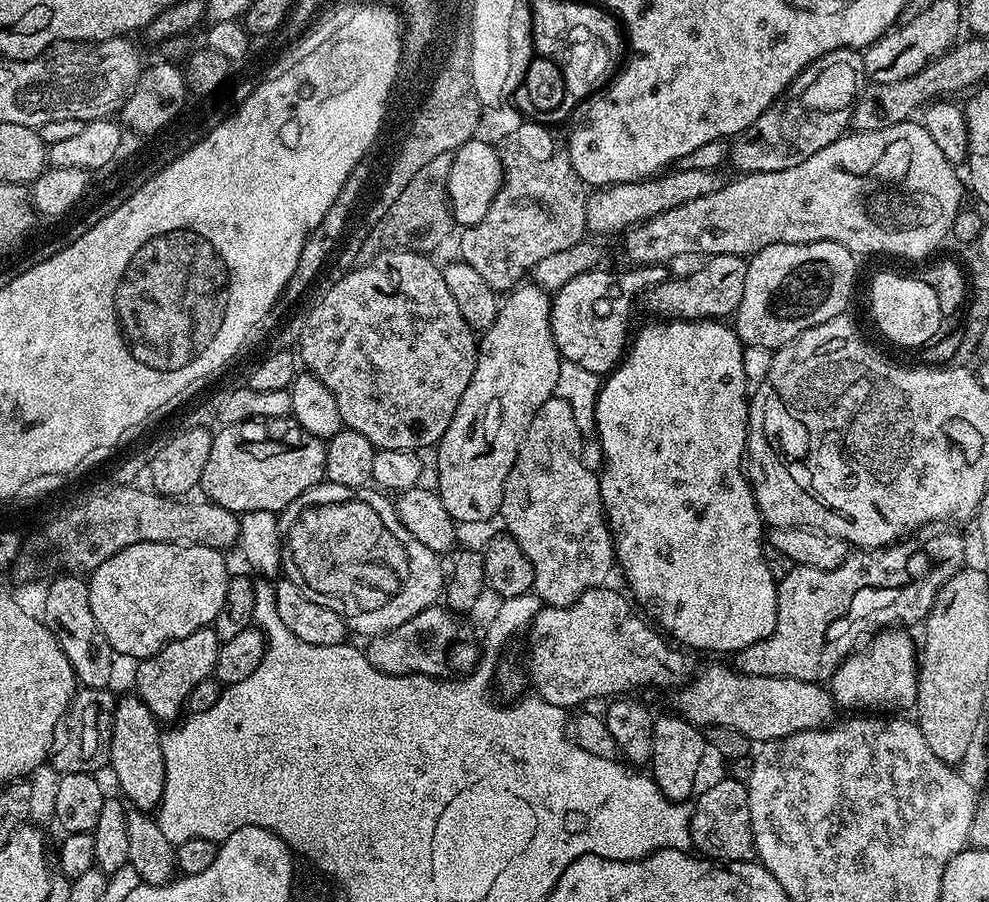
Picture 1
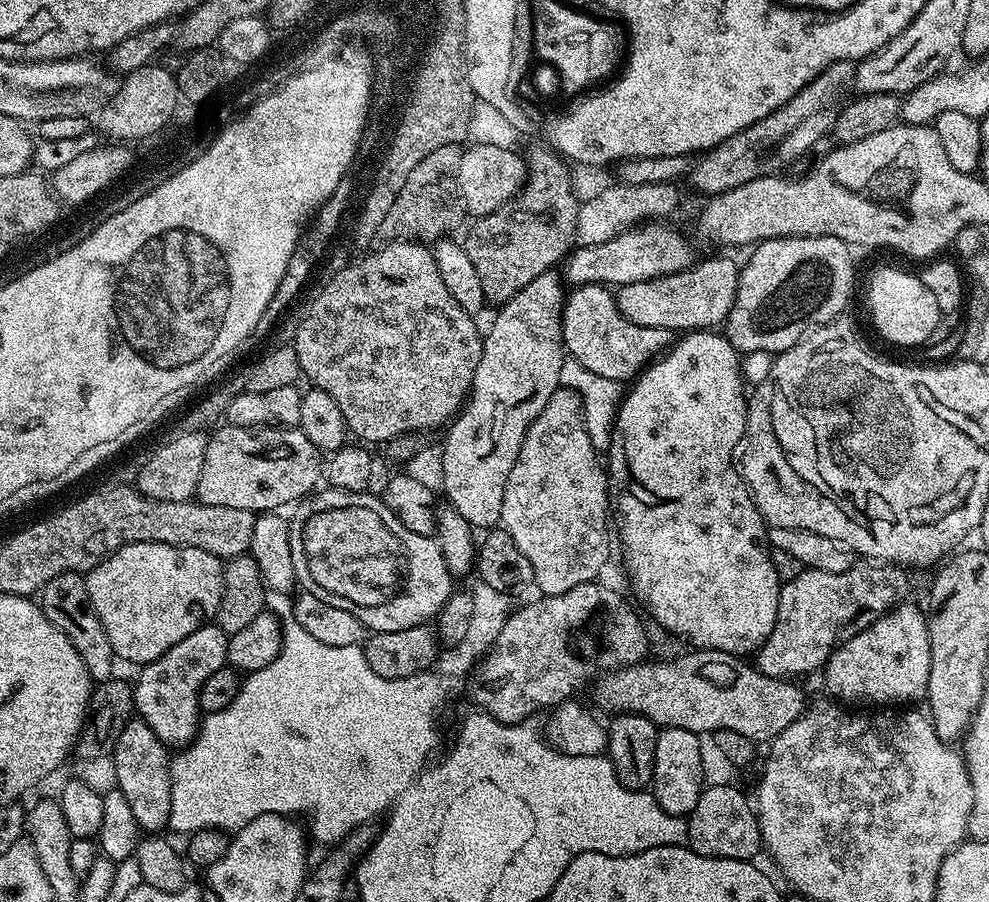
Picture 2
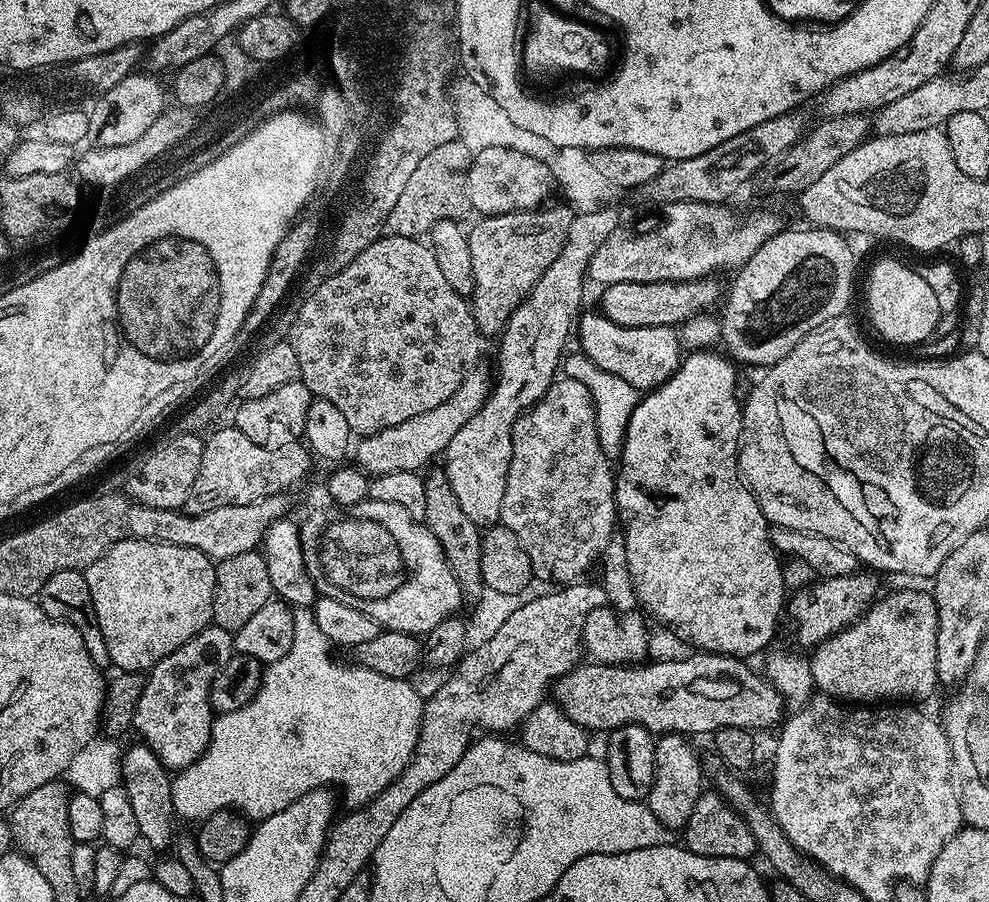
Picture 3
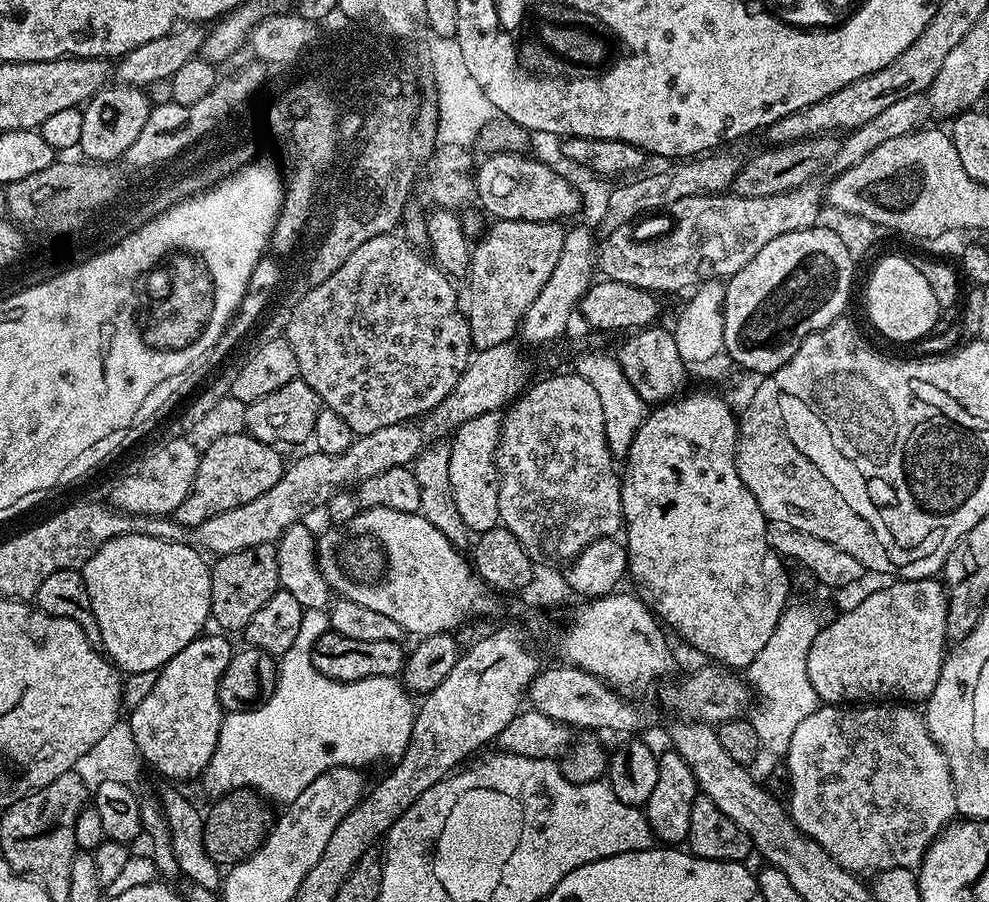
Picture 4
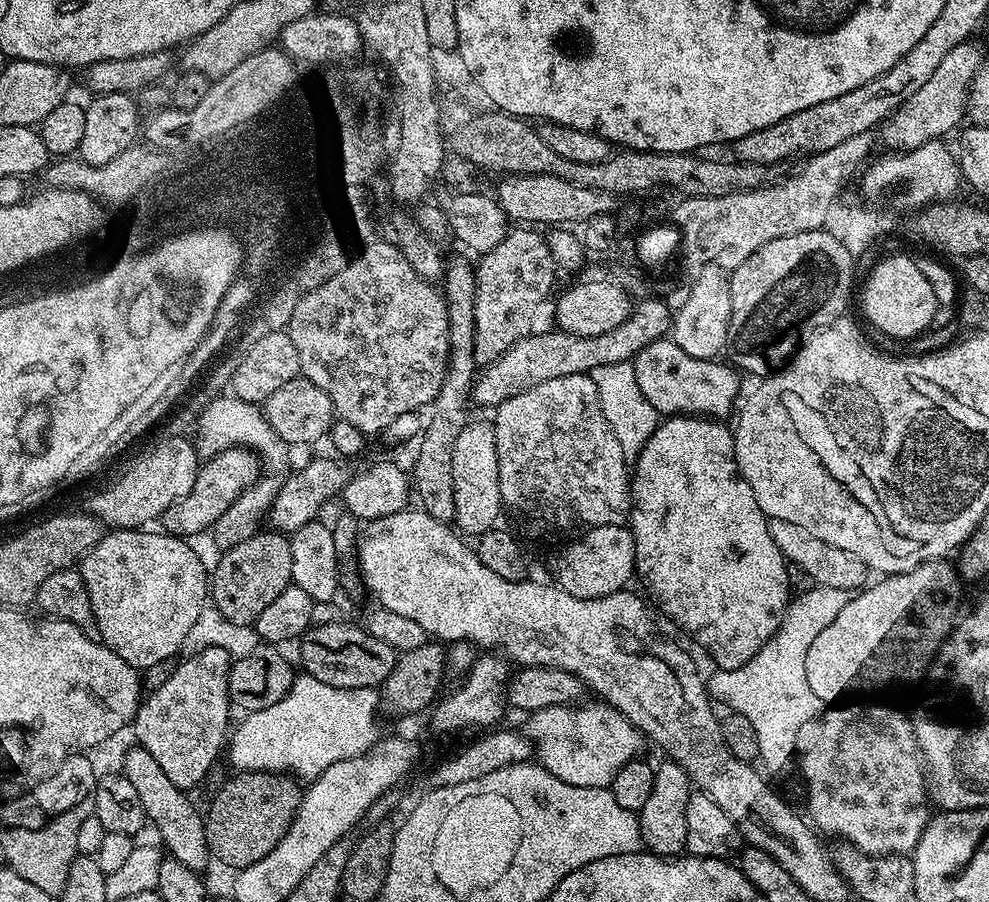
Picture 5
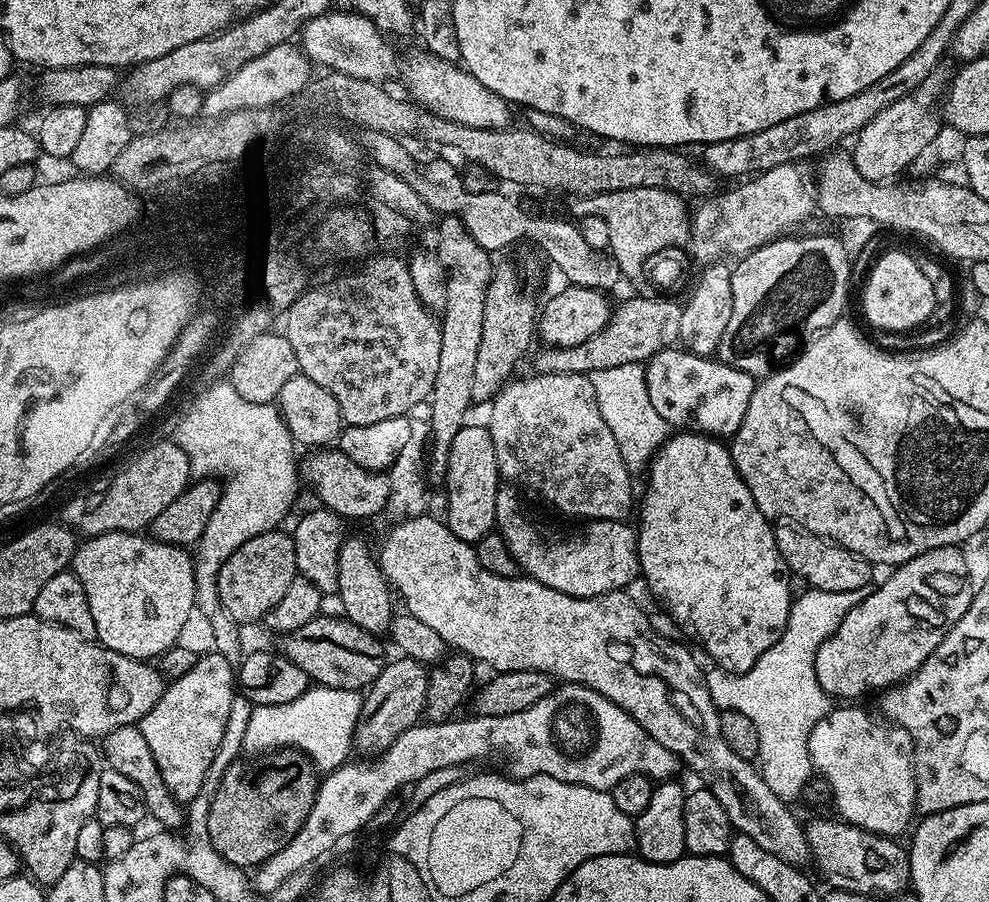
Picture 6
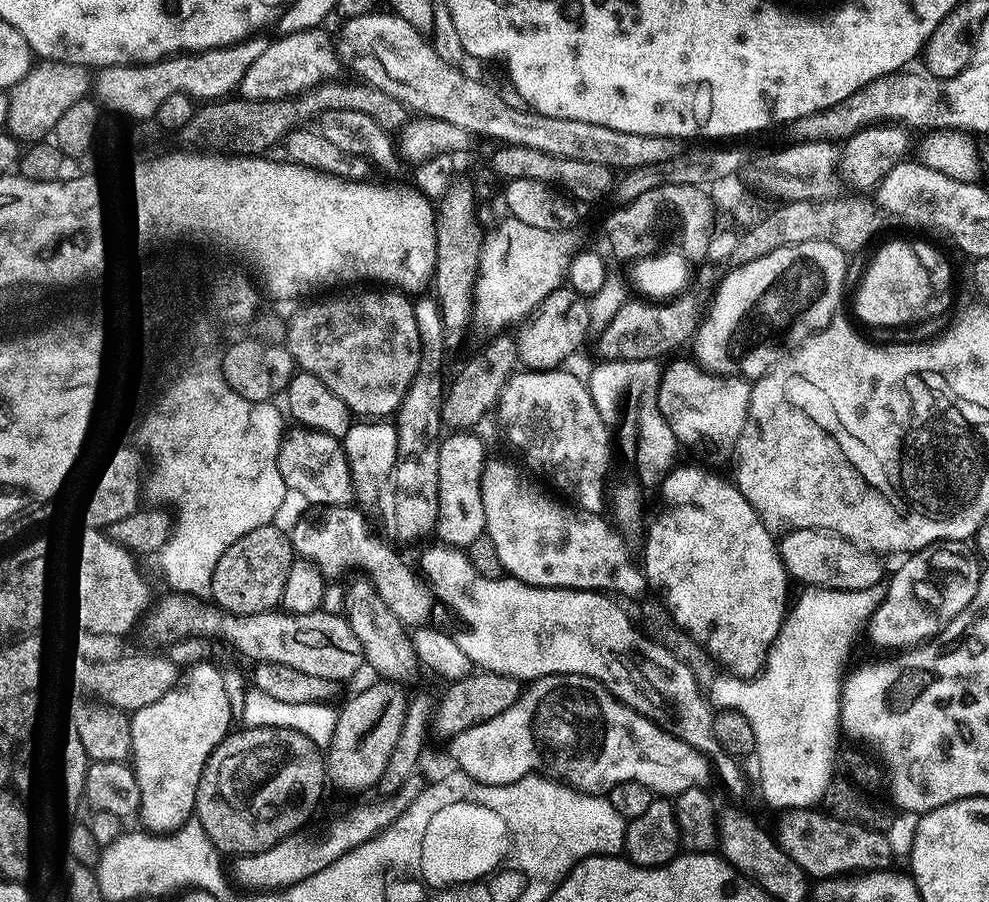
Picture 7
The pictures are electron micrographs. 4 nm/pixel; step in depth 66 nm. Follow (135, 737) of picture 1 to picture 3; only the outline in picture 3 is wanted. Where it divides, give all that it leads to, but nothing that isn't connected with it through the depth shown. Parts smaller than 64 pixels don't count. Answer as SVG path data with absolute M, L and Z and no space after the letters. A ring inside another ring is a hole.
M142 742L125 749L122 757L122 786L133 807L134 818L137 819L139 834L143 843L160 852L173 843L174 822L172 778L160 759Z

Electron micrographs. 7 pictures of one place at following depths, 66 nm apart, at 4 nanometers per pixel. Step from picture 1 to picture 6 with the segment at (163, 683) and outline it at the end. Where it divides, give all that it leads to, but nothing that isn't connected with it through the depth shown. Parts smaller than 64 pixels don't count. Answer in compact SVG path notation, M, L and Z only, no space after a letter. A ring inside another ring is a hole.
M220 650L207 652L197 659L194 670L182 674L165 687L158 702L138 722L158 770L170 786L174 798L189 802L204 788L204 779L220 752L220 743L228 732L228 719L232 716L232 691L238 688L234 664Z

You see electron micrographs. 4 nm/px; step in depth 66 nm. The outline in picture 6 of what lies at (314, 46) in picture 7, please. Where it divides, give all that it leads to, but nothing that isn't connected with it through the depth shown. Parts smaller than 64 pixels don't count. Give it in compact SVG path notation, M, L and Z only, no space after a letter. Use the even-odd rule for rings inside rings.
M292 42L274 46L274 50L266 50L266 54L258 54L254 62L246 62L246 66L242 66L242 70L236 70L230 78L226 78L226 82L222 82L216 88L207 89L203 115L215 118L238 110L283 105L297 96L313 76L314 65L303 48Z

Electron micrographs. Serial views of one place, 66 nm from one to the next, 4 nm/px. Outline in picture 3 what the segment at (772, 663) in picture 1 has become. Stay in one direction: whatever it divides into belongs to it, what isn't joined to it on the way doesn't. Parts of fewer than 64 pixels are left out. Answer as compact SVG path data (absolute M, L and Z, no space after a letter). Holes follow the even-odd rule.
M857 570L850 576L830 576L821 579L820 584L800 592L786 604L787 615L792 615L796 623L796 640L807 650L815 649L836 632L855 624L874 603L872 596L872 576L868 570Z

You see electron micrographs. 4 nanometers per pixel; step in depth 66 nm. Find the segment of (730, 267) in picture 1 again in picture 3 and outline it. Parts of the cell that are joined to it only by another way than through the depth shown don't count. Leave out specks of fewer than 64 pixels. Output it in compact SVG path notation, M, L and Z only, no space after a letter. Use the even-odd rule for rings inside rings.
M716 278L683 280L682 282L618 282L609 284L600 296L599 311L618 326L670 326L684 325L688 319L707 313L722 300L722 288Z

